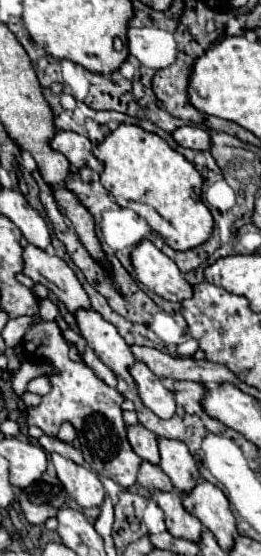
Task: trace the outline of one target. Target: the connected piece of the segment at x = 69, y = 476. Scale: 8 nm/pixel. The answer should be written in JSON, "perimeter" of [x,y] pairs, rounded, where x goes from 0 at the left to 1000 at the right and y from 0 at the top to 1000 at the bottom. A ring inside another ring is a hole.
{"perimeter":[[[199,817],[199,835],[253,885],[307,906],[307,914],[360,914],[360,910],[383,914],[391,910],[406,885],[398,885],[383,860],[360,849],[345,849],[322,838],[284,835],[276,827],[230,817]]]}

